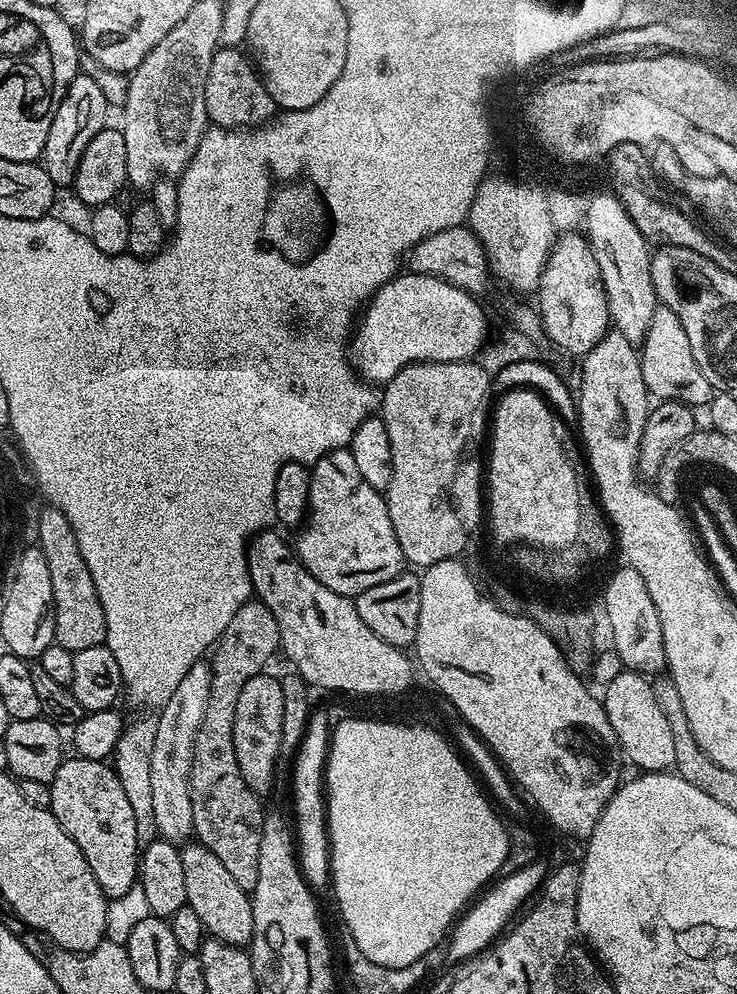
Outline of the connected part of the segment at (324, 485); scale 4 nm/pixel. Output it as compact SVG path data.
M335 448L311 465L308 515L299 532L300 537L294 541L295 556L318 582L337 594L355 598L370 590L370 586L378 586L378 582L386 582L405 571L406 561L398 534L394 534L394 522L390 522L385 493L374 490L374 486L362 478L354 454L348 448Z

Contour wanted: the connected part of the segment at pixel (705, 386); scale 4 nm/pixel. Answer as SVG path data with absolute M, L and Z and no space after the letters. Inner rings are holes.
M658 306L654 318L650 318L650 330L646 330L639 349L642 378L648 387L649 397L660 402L675 402L689 406L707 406L712 403L712 383L702 374L698 362L694 362L694 350L690 350L690 338L682 330L682 322L674 310ZM657 396L657 397L656 397Z

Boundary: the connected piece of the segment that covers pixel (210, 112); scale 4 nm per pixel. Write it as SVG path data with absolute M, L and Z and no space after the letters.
M221 46L210 62L210 74L206 74L206 114L215 127L251 130L267 124L277 115L274 98L270 98L259 71L242 53L240 48Z

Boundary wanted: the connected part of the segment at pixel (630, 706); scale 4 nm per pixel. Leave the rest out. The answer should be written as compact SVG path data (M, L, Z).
M621 670L608 684L602 695L602 703L606 710L606 718L610 718L610 726L614 730L616 740L620 743L623 759L641 773L666 772L675 765L674 734L670 734L670 722L666 722L666 714L662 714L658 701L654 698L651 683L641 673Z

